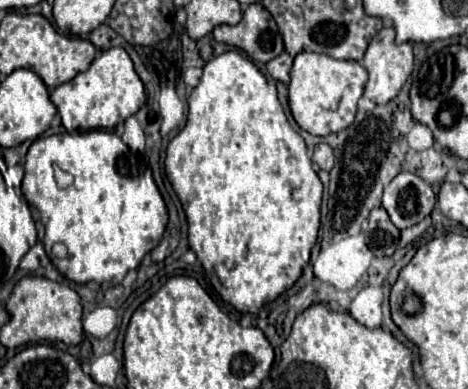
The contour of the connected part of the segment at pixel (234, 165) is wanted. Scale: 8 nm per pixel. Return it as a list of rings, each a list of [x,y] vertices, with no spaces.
[[[236,50],[224,52],[216,58],[212,58],[206,66],[204,66],[204,74],[198,82],[198,86],[192,90],[192,94],[188,96],[188,120],[184,124],[184,128],[170,140],[168,148],[166,148],[166,174],[172,182],[172,188],[176,190],[184,212],[186,212],[186,220],[188,220],[188,242],[190,248],[196,252],[198,260],[204,266],[206,276],[210,278],[212,286],[216,288],[216,292],[222,296],[224,302],[232,304],[236,310],[240,312],[250,312],[256,314],[260,312],[268,302],[276,300],[282,292],[286,292],[288,288],[292,288],[296,284],[296,280],[302,276],[308,260],[310,260],[310,252],[316,244],[318,238],[318,228],[320,228],[320,204],[322,204],[322,182],[318,178],[318,174],[312,170],[312,160],[308,156],[308,148],[304,138],[290,126],[278,96],[276,96],[276,82],[272,78],[266,78],[246,56],[242,56]]]

